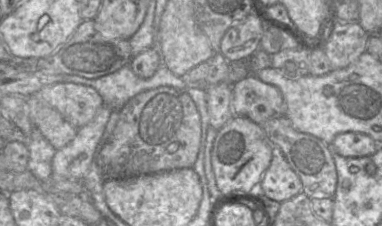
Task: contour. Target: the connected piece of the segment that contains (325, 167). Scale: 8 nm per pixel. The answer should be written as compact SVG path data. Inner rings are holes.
M286 116L271 118L261 126L270 143L280 148L290 167L299 176L302 192L309 198L333 198L337 187L337 172L330 145L313 135L299 132Z

